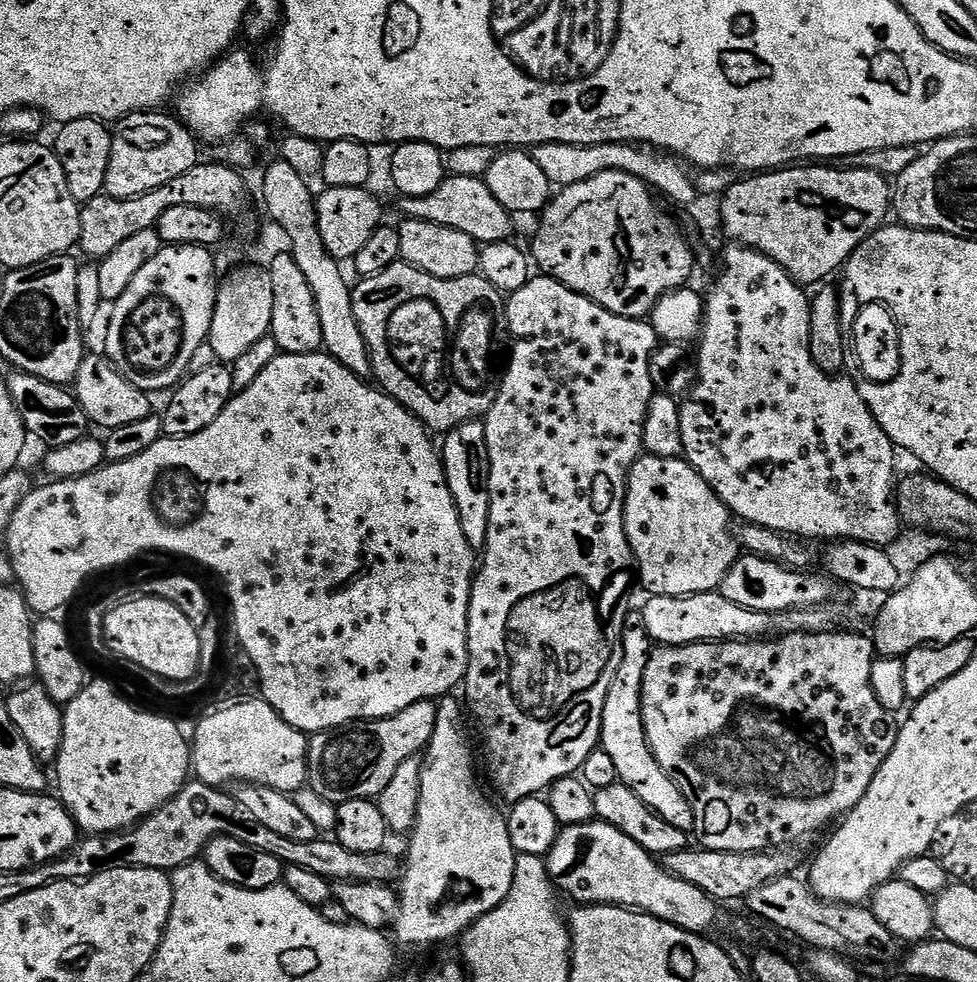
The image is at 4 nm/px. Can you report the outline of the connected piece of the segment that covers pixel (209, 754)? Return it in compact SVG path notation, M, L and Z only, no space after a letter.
M263 698L224 707L228 708L210 713L190 736L190 768L199 783L261 784L289 794L307 785L309 737L305 733L286 723Z

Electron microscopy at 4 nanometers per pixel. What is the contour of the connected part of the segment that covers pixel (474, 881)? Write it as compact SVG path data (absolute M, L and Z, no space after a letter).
M449 694L439 701L436 729L422 756L416 820L407 837L408 857L402 860L402 871L398 876L400 888L398 887L398 903L394 911L394 940L397 945L413 944L416 948L424 948L427 944L444 944L452 939L455 941L463 936L464 931L478 917L494 910L494 906L504 901L514 882L514 866L518 854L510 842L508 821L505 813L499 812L476 785L472 748L456 721L460 716L460 708L462 712L462 704L454 697L455 695Z

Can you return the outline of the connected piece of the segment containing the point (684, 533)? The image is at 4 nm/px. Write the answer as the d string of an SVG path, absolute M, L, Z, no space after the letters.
M647 454L641 455L640 459L636 461L636 464L631 470L628 472L628 489L626 490L626 498L624 499L624 529L626 530L626 538L630 546L632 547L632 558L635 564L635 567L638 569L638 580L644 583L644 588L648 591L648 594L652 596L693 596L694 594L698 594L699 592L714 592L717 591L723 585L724 579L726 578L726 574L733 568L738 559L738 540L734 535L734 528L732 532L732 523L734 523L734 517L731 512L729 512L728 507L724 505L721 500L718 498L718 494L714 494L714 490L704 481L704 479L697 474L693 468L688 465L687 460L683 458L654 458L653 456L649 456Z

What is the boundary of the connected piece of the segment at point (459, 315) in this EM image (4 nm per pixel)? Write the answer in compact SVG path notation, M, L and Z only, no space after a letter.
M397 262L394 266L390 266L386 270L382 270L382 274L374 274L373 276L365 276L363 279L359 281L360 285L353 287L352 298L353 298L353 308L354 315L357 319L358 326L361 327L362 337L365 339L366 346L368 347L369 358L372 362L372 371L371 375L374 377L375 383L379 385L383 391L387 392L388 395L394 397L401 404L407 412L412 413L413 416L416 417L417 420L420 421L421 424L424 425L425 429L431 430L433 433L440 432L439 434L447 434L449 432L454 431L458 426L462 426L466 422L470 422L471 420L480 420L481 418L488 415L488 412L494 406L494 402L498 398L498 394L500 393L500 382L502 379L502 360L500 364L500 347L504 344L504 336L506 340L506 333L508 332L508 321L506 319L506 300L505 297L498 291L493 284L482 275L475 276L463 276L462 278L458 278L457 280L447 280L446 278L434 278L430 274L426 274L422 270L418 270L414 266L410 266L409 264L405 264L403 262Z

